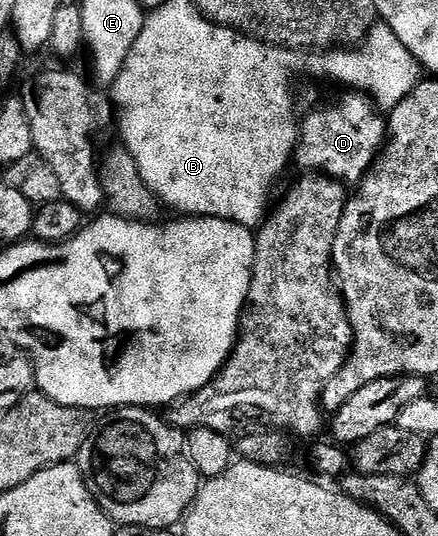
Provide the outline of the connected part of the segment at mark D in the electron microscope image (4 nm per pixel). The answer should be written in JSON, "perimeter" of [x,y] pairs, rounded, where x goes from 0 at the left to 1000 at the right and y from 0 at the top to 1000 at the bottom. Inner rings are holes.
{"perimeter":[[[792,174],[785,185],[747,192],[689,216],[669,304],[676,313],[694,312],[694,321],[744,326],[785,343],[811,345],[858,310],[884,254],[884,224],[854,190],[826,174]]]}

